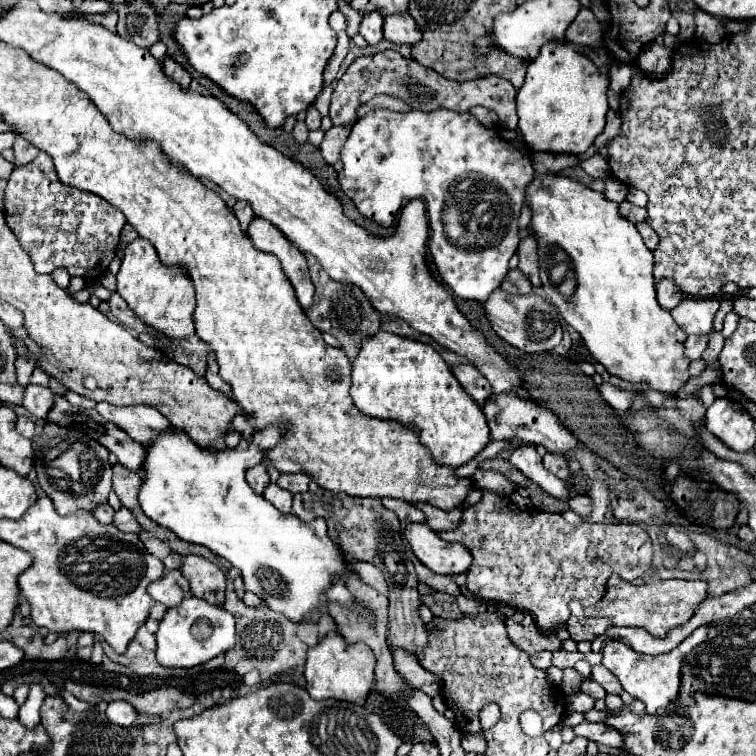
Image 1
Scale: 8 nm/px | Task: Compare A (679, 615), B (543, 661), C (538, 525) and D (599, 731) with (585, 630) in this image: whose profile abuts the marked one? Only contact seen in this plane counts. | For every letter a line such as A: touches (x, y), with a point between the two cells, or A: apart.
A: touches (604, 618)
B: apart
C: touches (569, 608)
D: apart

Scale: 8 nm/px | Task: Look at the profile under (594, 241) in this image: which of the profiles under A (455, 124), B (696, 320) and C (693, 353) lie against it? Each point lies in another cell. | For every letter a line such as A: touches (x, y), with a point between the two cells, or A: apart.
A: touches (525, 188)
B: touches (677, 323)
C: touches (683, 350)

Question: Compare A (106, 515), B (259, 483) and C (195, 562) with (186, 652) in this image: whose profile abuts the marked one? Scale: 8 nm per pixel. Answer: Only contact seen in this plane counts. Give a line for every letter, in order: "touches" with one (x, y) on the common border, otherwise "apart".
A: apart
B: apart
C: touches (206, 601)

